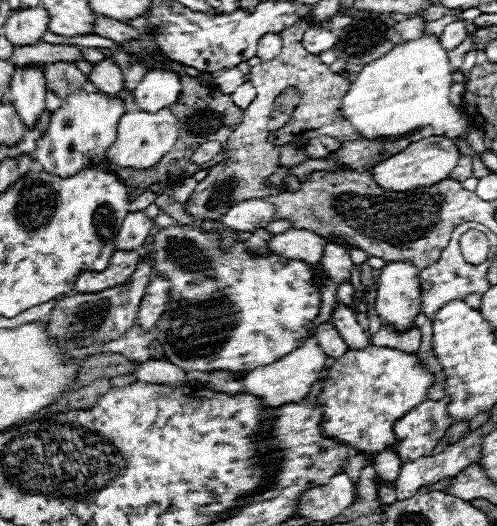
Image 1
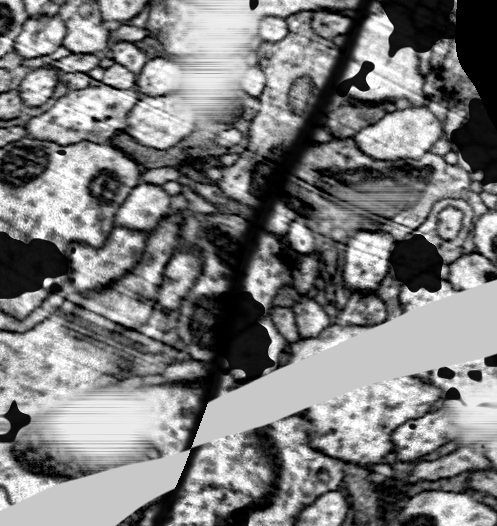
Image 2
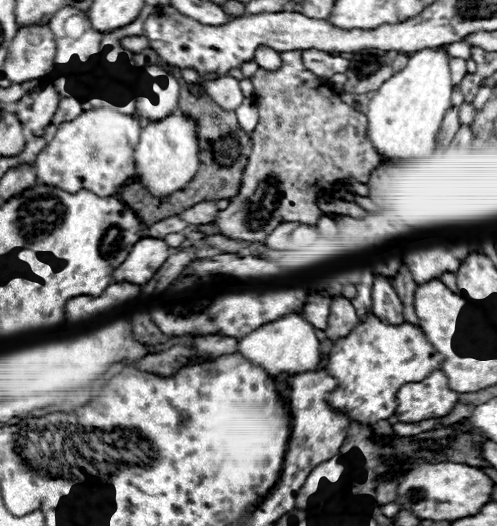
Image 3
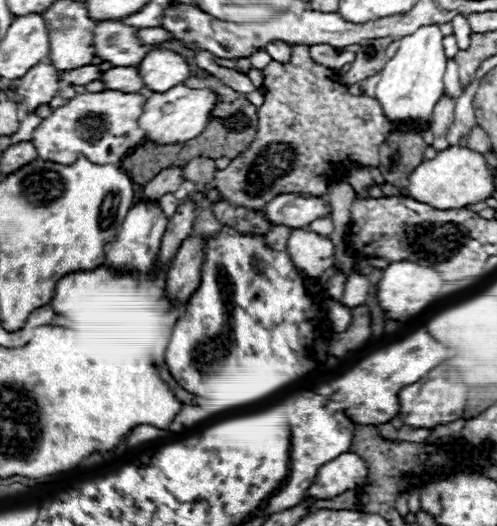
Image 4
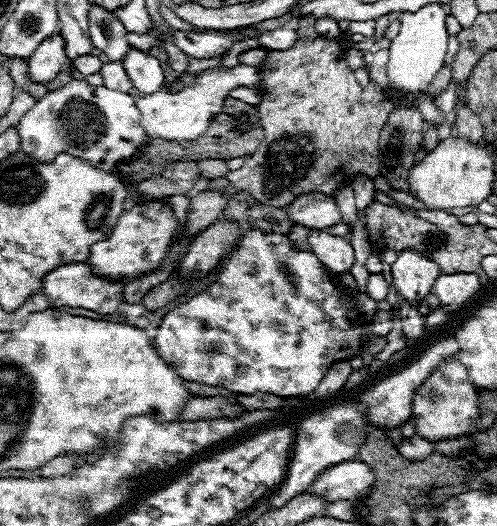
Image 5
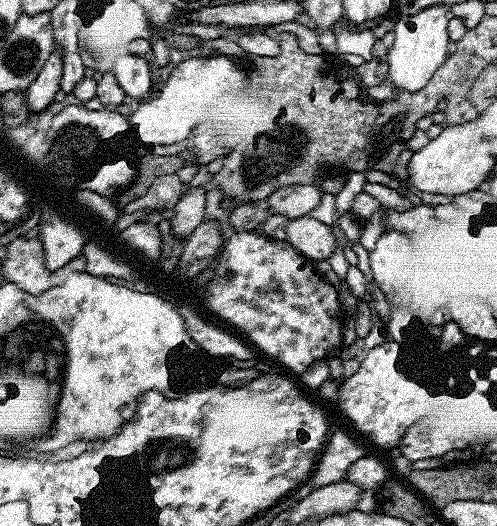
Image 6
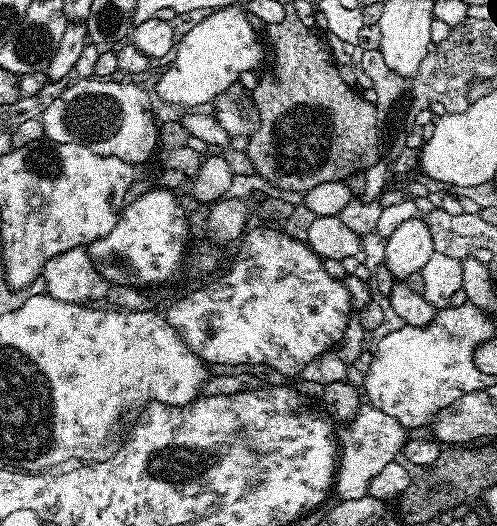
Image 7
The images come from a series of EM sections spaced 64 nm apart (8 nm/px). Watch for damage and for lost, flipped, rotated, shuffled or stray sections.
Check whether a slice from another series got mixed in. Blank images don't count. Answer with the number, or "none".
none

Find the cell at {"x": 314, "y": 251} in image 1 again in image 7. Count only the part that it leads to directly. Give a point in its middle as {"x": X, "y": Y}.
{"x": 329, "y": 237}

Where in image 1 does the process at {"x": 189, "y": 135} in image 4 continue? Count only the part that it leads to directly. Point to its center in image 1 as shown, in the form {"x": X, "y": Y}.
{"x": 145, "y": 141}

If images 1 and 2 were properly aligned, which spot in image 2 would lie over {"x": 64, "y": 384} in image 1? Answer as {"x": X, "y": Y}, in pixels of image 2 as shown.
{"x": 76, "y": 386}

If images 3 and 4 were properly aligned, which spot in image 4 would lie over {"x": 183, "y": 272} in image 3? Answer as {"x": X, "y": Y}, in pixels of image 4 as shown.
{"x": 178, "y": 250}

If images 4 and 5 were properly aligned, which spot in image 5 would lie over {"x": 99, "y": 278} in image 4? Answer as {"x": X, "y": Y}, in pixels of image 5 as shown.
{"x": 92, "y": 272}

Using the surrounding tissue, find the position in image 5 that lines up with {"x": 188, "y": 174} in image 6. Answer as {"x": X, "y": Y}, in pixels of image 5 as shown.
{"x": 211, "y": 161}

